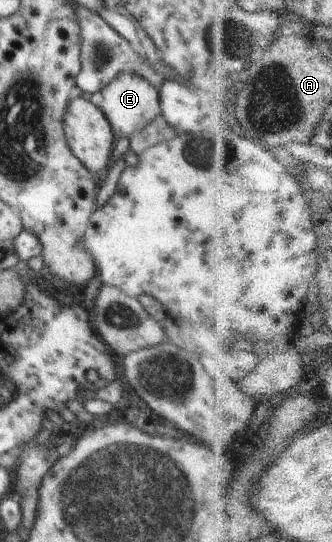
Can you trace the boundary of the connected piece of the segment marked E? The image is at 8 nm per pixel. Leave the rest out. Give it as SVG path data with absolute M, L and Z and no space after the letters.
M121 72L100 91L103 94L100 110L111 124L116 139L143 129L156 115L161 114L159 91L138 73Z

